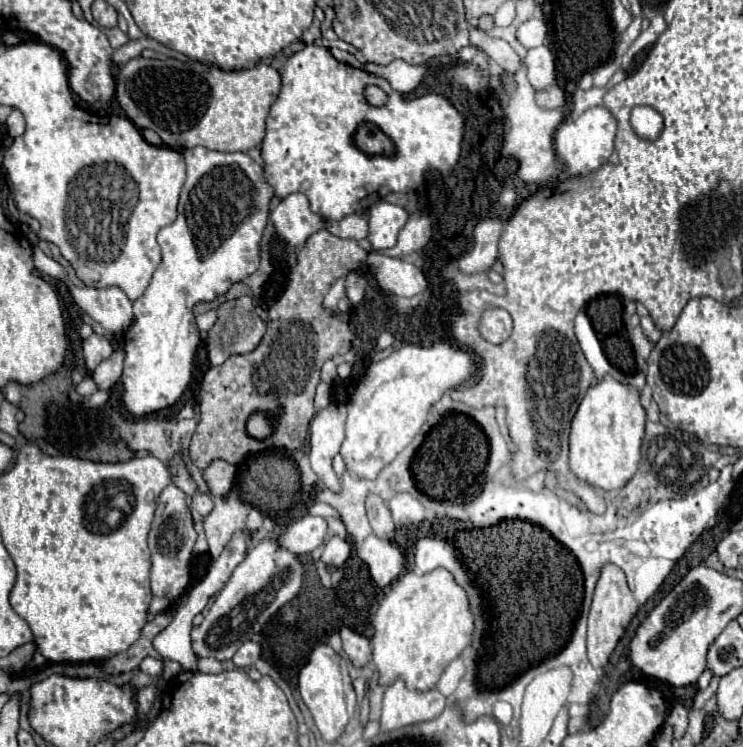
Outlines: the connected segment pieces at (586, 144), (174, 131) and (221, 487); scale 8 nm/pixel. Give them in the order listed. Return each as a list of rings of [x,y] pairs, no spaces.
[[[606,106],[590,108],[580,118],[562,122],[560,128],[556,130],[556,138],[554,138],[556,152],[558,152],[558,156],[566,164],[566,172],[560,178],[586,176],[588,172],[592,172],[598,166],[602,166],[610,158],[610,154],[614,152],[616,126],[618,126],[618,120],[616,120],[616,116]]]
[[[132,58],[128,66],[124,64],[116,76],[118,102],[128,118],[138,128],[150,128],[174,150],[184,150],[192,146],[204,146],[218,152],[248,152],[262,144],[264,140],[264,120],[270,106],[280,92],[280,74],[268,66],[258,64],[248,70],[222,72],[218,68],[208,68],[200,62],[180,62],[176,58],[152,60],[152,58]]]
[[[214,460],[206,470],[204,470],[204,478],[210,486],[210,494],[212,496],[226,496],[236,480],[236,466],[228,464],[224,460]]]

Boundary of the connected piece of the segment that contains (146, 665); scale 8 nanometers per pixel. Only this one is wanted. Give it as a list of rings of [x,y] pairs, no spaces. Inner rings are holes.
[[[144,658],[140,662],[140,670],[150,674],[150,676],[160,676],[162,674],[162,662],[156,658]]]

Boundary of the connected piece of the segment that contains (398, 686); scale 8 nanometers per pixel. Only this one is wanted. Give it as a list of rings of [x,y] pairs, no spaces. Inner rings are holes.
[[[396,678],[390,686],[386,686],[384,692],[384,704],[382,704],[382,716],[380,716],[380,730],[396,730],[400,726],[406,726],[410,722],[424,722],[430,718],[436,718],[446,708],[446,696],[440,694],[436,688],[432,690],[410,690],[402,678]]]

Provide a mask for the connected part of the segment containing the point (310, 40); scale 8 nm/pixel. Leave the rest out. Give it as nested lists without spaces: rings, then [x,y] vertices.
[[[318,8],[316,10],[316,16],[314,16],[314,22],[312,22],[312,26],[304,32],[304,36],[302,36],[302,40],[306,42],[306,44],[314,44],[322,34],[320,34],[320,22],[324,20],[324,16],[322,16],[322,10]]]

